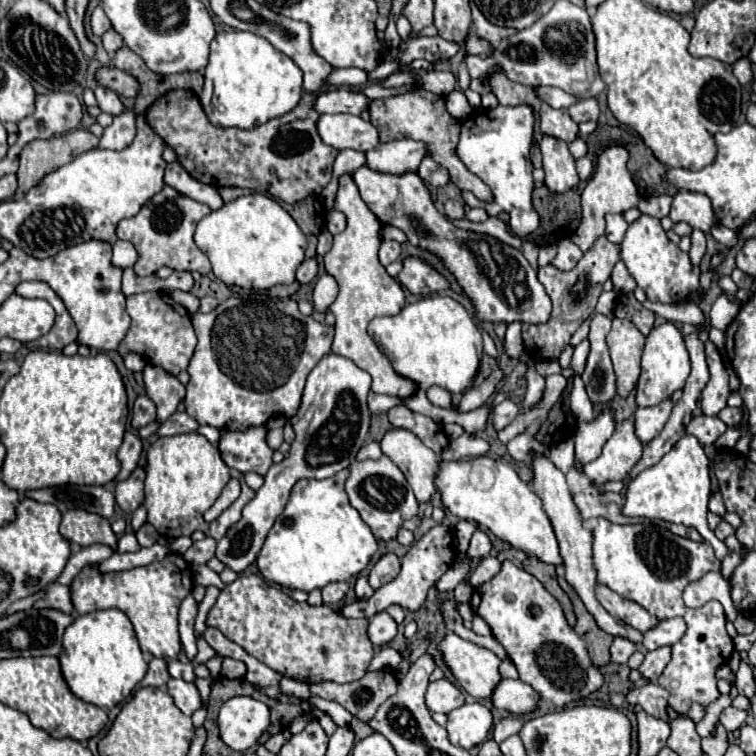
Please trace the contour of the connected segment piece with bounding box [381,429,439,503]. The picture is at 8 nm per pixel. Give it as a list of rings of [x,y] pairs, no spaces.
[[[391,429],[381,439],[381,449],[407,477],[417,501],[429,503],[431,495],[435,493],[433,481],[439,457],[405,429]]]

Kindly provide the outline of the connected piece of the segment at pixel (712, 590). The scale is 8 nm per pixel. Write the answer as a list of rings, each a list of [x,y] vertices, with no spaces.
[[[707,573],[703,579],[689,583],[683,593],[687,607],[701,607],[711,599],[717,599],[725,607],[725,615],[729,621],[735,621],[737,609],[729,597],[729,583],[721,577],[721,573]]]

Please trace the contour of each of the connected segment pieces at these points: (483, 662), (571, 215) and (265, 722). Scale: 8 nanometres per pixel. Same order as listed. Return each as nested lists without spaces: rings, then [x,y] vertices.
[[[447,633],[439,641],[439,651],[445,665],[451,669],[459,685],[475,699],[491,697],[493,689],[501,681],[499,663],[501,659],[471,641],[461,639],[455,633]]]
[[[543,187],[533,195],[533,207],[541,217],[541,225],[527,239],[535,245],[555,245],[571,237],[581,223],[581,195],[577,189],[549,193]]]
[[[233,697],[219,709],[221,739],[235,751],[257,745],[269,727],[269,707],[251,697]]]

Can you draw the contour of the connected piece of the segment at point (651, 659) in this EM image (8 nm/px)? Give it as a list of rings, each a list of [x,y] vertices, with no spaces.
[[[661,647],[661,649],[655,649],[655,651],[649,651],[643,659],[643,663],[639,665],[639,673],[643,679],[655,683],[655,679],[663,673],[665,665],[669,663],[669,657],[671,657],[671,649],[669,647]]]

